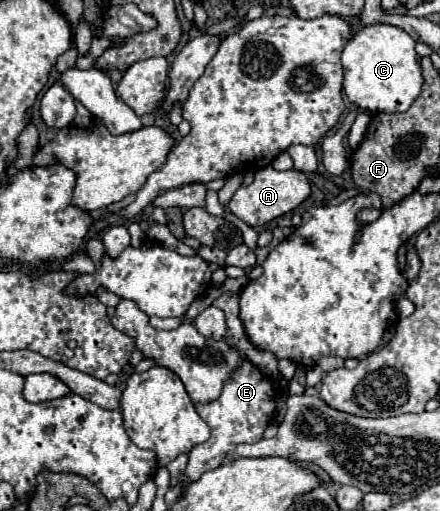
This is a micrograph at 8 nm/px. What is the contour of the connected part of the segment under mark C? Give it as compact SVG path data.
M366 25L362 27L344 47L342 51L342 67L344 67L344 93L346 97L358 105L360 109L370 109L372 113L394 113L408 111L422 87L420 75L420 57L414 49L416 41L400 27L392 25Z

